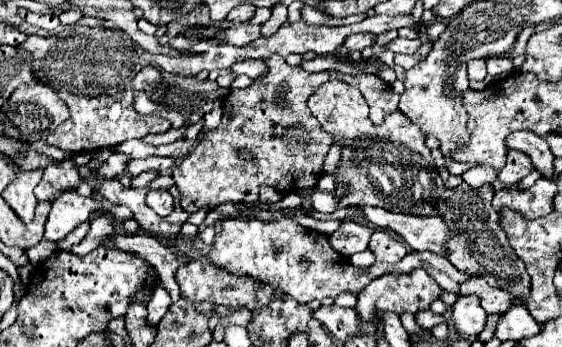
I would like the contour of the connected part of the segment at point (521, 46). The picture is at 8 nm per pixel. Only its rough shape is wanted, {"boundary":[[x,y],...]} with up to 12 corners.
{"boundary":[[526,27],[519,34],[508,57],[525,54],[528,38],[535,27]]}

